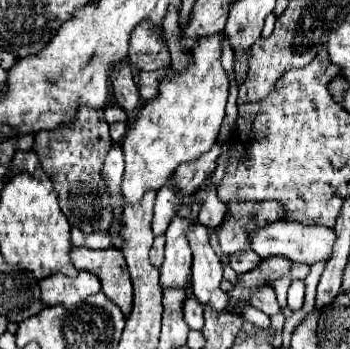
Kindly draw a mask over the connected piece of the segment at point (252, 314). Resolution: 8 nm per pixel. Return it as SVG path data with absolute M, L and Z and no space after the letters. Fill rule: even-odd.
M245 305L244 318L262 328L267 328L271 324L269 316L257 310L255 307L251 307L251 305Z

